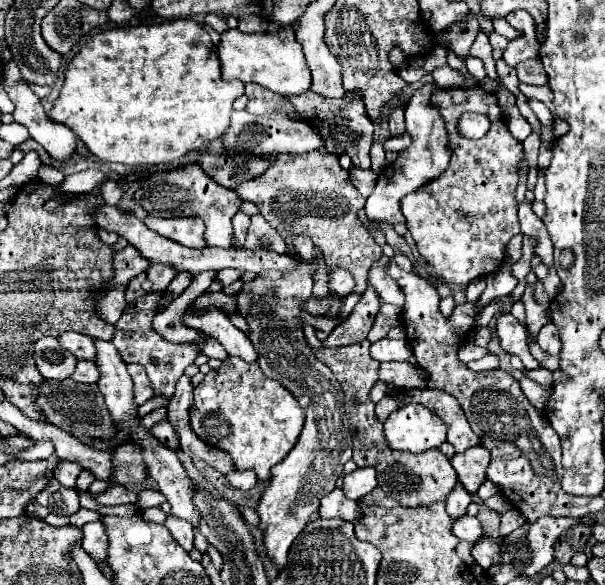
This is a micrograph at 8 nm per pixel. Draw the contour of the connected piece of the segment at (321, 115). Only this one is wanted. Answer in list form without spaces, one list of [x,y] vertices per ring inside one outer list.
[[[312,90],[300,96],[290,96],[290,102],[294,102],[298,114],[314,120],[316,130],[322,134],[324,142],[326,142],[326,150],[332,154],[350,154],[352,162],[356,168],[362,170],[370,170],[370,146],[372,146],[372,122],[364,112],[364,102],[358,100],[354,104],[348,104],[344,98],[342,100],[328,100],[322,98],[318,94],[314,94]]]

